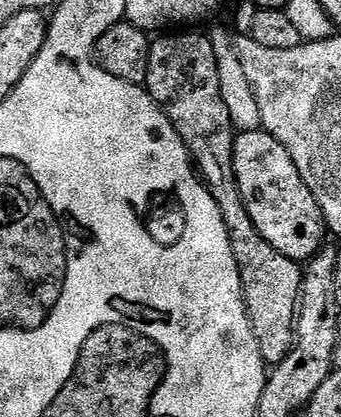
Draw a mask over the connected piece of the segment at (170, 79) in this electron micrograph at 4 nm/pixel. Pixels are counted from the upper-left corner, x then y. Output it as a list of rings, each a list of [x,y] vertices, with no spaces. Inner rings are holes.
[[[166,32],[155,37],[150,44],[148,56],[148,76],[144,89],[154,98],[154,102],[168,116],[168,120],[182,137],[186,149],[190,151],[196,163],[197,173],[208,187],[210,194],[220,208],[220,216],[226,225],[226,231],[232,244],[234,259],[242,277],[242,295],[246,301],[246,315],[250,321],[252,332],[256,336],[256,344],[260,348],[260,356],[268,364],[277,364],[288,356],[294,346],[294,320],[298,316],[298,294],[302,291],[303,267],[297,262],[288,260],[252,224],[248,212],[244,208],[244,200],[240,196],[240,188],[234,175],[234,139],[236,131],[234,121],[228,112],[228,104],[224,104],[224,96],[220,92],[220,72],[216,60],[216,48],[212,40],[205,34],[182,34],[186,32]]]

